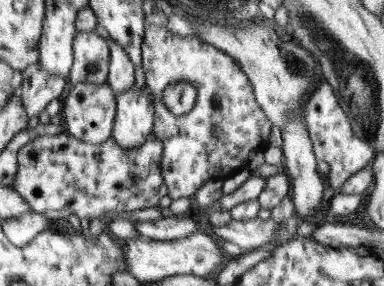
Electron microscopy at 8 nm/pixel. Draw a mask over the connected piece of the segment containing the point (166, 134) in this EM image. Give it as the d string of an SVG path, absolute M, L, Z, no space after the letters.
M145 25L144 37L141 45L142 67L145 72L147 87L153 88L156 102L160 102L160 94L170 84L179 82L189 83L197 88L197 101L195 107L185 115L173 115L167 107L158 105L153 135L164 143L164 153L160 161L161 171L164 175L164 183L168 187L168 198L193 197L209 180L227 179L240 168L249 164L249 153L257 149L265 149L269 145L272 124L269 122L261 107L257 104L253 87L247 79L247 75L241 71L241 65L225 55L213 45L201 43L194 37L181 37L173 33L164 25Z

